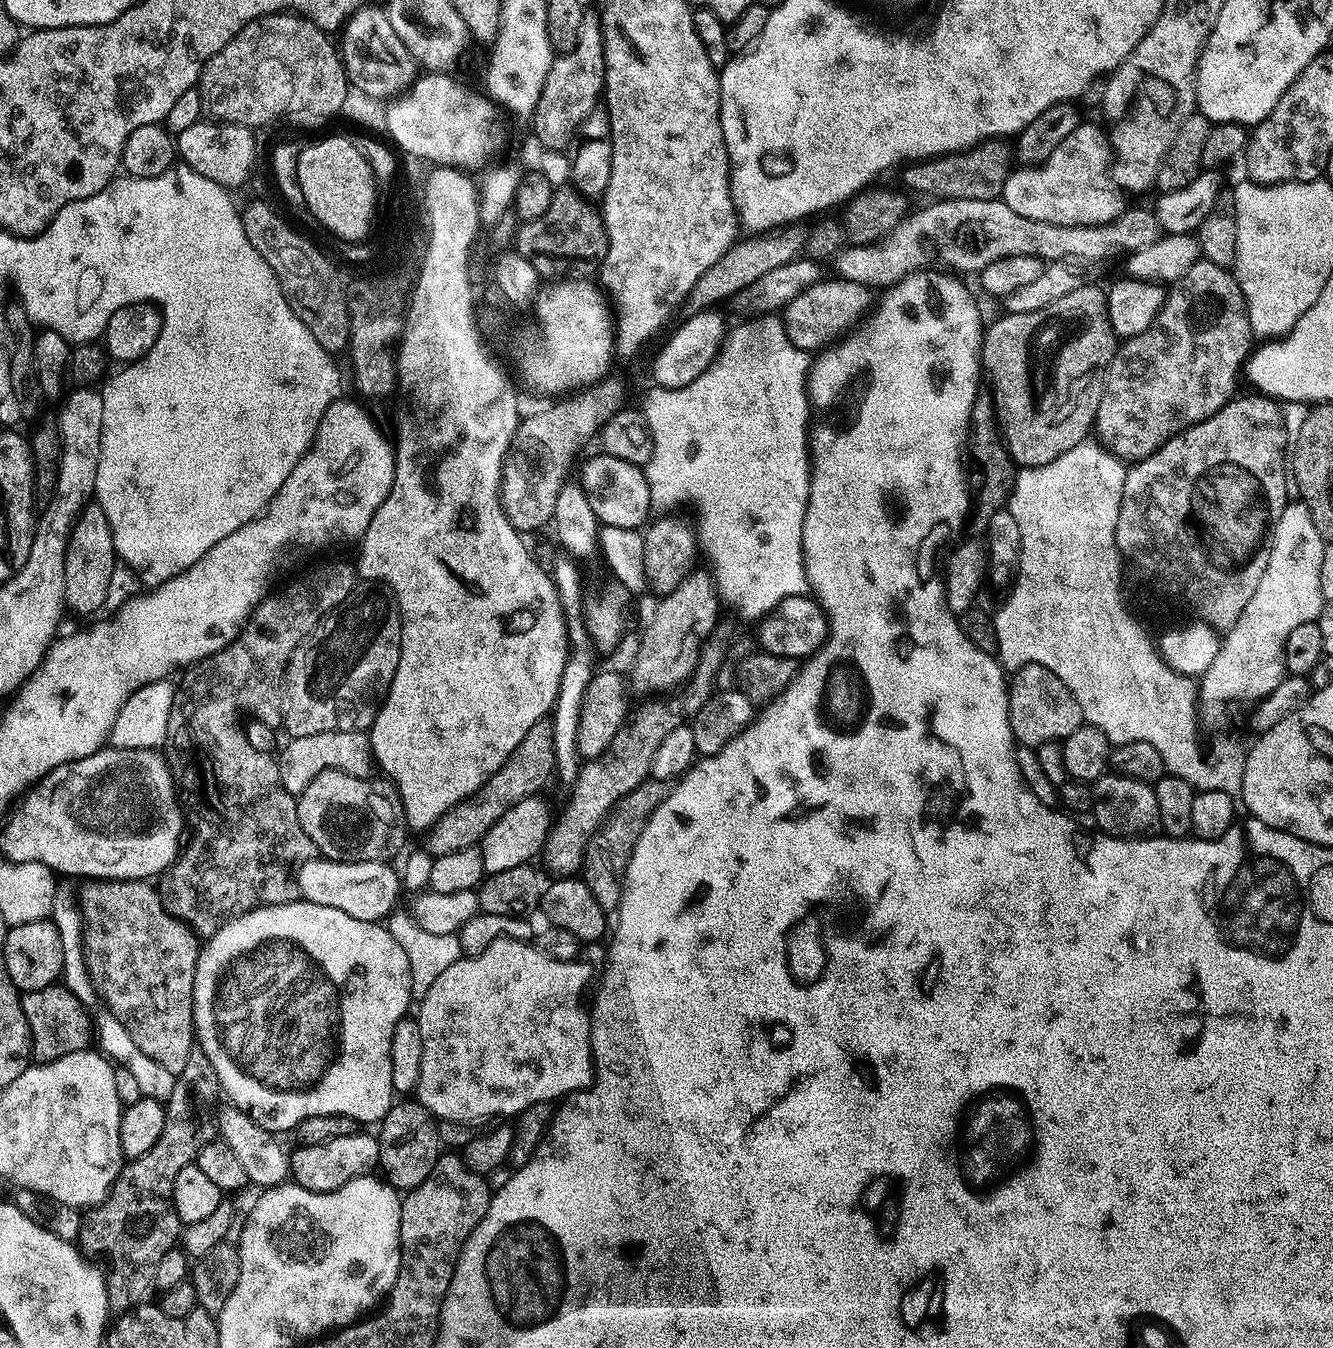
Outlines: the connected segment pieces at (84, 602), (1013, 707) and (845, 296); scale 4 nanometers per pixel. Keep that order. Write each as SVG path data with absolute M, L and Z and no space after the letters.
M95 502L85 503L84 509L72 523L72 533L66 546L66 566L64 567L64 603L80 616L95 617L100 607L108 600L112 579L116 576L118 557L110 522L106 510Z
M1027 664L1011 673L1008 684L1008 721L1013 737L1021 745L1024 743L1028 750L1035 750L1040 744L1051 740L1062 742L1085 723L1082 706L1078 706L1074 694L1070 694L1062 678L1046 670L1046 666L1037 664Z
M843 278L835 279L820 279L808 289L802 289L790 303L785 305L782 311L782 326L788 335L788 343L805 350L823 349L839 341L847 333L844 331L871 306L873 289Z

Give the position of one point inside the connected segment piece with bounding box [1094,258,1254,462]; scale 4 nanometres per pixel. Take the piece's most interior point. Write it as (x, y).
(1179, 371)

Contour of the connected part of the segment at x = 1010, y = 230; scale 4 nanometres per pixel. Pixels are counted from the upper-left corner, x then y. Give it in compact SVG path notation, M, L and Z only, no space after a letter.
M948 200L948 228L944 236L936 236L931 245L933 251L942 251L946 263L960 272L978 274L990 262L1014 254L1030 254L1045 262L1068 262L1071 256L1076 260L1104 260L1115 252L1131 254L1150 246L1162 234L1160 223L1156 221L1151 207L1133 208L1128 206L1120 216L1109 224L1078 225L1076 227L1052 225L1050 222L1024 218L1010 206L998 200Z

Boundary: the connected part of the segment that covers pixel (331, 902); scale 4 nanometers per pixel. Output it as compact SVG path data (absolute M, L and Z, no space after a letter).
M313 858L307 860L298 870L296 881L300 887L300 895L305 900L318 906L334 906L334 910L342 910L342 914L350 914L350 918L380 922L397 907L396 895L402 892L401 877L392 866L382 860L342 862Z

